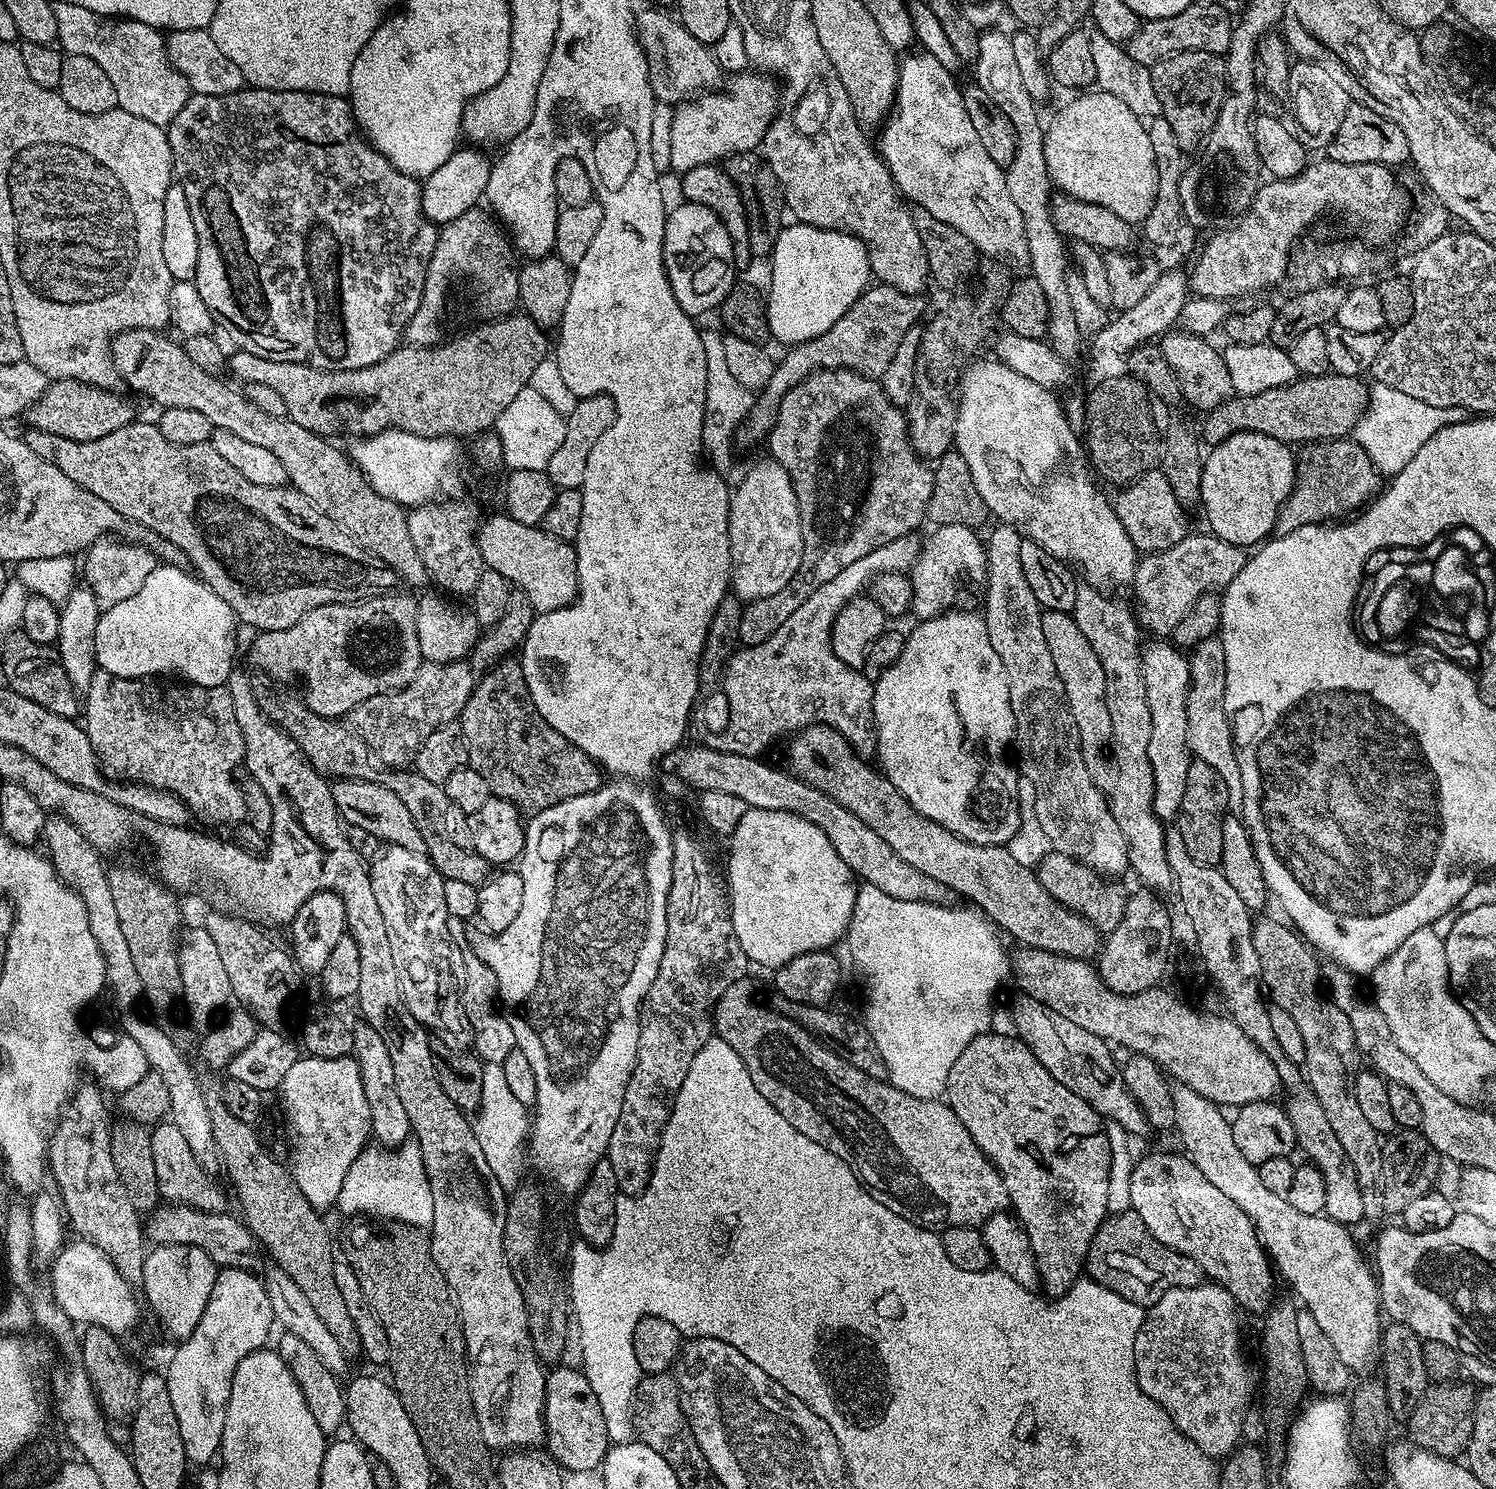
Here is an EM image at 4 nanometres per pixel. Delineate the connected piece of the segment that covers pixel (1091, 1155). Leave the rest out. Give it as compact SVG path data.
M989 1030L982 1033L978 1038L974 1038L974 1042L970 1042L970 1046L966 1046L966 1050L962 1050L962 1054L958 1054L958 1062L954 1062L954 1066L950 1066L946 1103L954 1110L954 1114L958 1114L958 1122L962 1122L962 1126L966 1126L966 1130L970 1130L974 1142L982 1150L984 1157L1000 1171L1000 1177L1008 1191L1011 1211L1016 1219L1024 1225L1026 1234L1030 1238L1030 1250L1036 1256L1036 1269L1040 1275L1039 1287L1044 1288L1043 1295L1048 1298L1065 1296L1074 1281L1081 1279L1082 1269L1085 1267L1086 1257L1090 1250L1090 1242L1109 1215L1110 1142L1104 1133L1105 1121L1099 1112L1093 1110L1090 1102L1086 1102L1082 1098L1078 1098L1078 1094L1066 1090L1066 1086L1062 1086L1062 1082L1058 1082L1058 1078L1054 1078L1054 1074L1050 1074L1050 1070L1046 1070L1046 1066L1042 1066L1042 1062L1038 1062L1038 1058L1034 1058L1032 1051L1015 1035L1003 1036L1002 1033L996 1031Z

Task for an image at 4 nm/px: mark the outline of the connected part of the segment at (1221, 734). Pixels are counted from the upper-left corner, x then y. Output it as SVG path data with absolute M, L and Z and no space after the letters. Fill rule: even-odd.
M1217 635L1198 643L1189 655L1191 686L1187 696L1187 742L1191 755L1206 762L1223 778L1227 787L1228 807L1238 812L1243 809L1242 776L1238 768L1236 749L1233 746L1232 724L1225 712L1225 647Z

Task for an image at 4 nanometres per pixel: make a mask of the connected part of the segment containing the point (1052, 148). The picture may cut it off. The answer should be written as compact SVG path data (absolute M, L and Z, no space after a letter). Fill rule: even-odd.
M1099 90L1081 93L1074 102L1059 109L1044 136L1047 170L1053 185L1071 198L1094 202L1113 210L1133 226L1142 224L1153 210L1158 194L1158 168L1145 123L1124 102Z

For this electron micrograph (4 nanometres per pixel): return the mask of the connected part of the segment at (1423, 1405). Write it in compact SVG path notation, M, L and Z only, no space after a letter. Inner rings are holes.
M1432 1382L1418 1398L1411 1416L1407 1417L1407 1439L1419 1448L1425 1448L1436 1456L1456 1458L1467 1449L1474 1430L1474 1410L1476 1409L1477 1389L1471 1383Z

